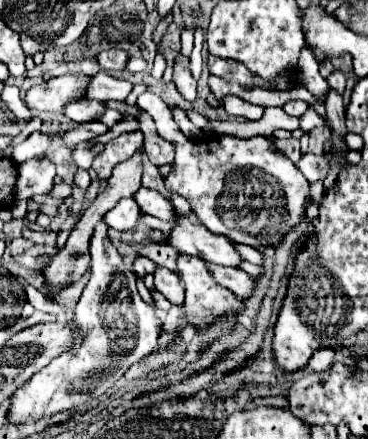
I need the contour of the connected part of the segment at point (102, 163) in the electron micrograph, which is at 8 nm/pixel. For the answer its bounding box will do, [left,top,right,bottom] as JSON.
[92,132,144,180]

